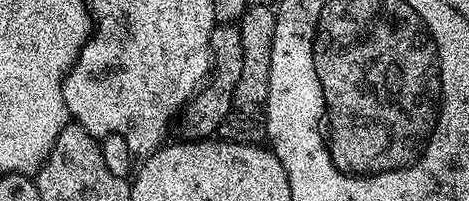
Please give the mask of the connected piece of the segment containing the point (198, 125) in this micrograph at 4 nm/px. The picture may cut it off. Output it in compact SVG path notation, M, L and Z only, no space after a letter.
M220 22L211 34L211 49L213 52L213 66L206 83L199 88L186 107L181 112L181 118L177 123L184 140L202 141L210 139L218 132L221 121L231 110L235 101L235 82L241 77L241 61L243 50L241 49L241 33L238 26Z

